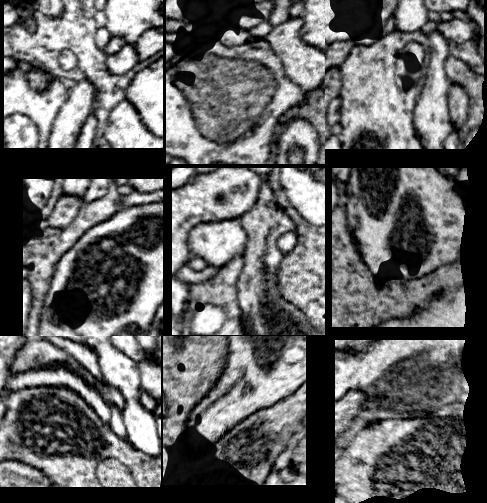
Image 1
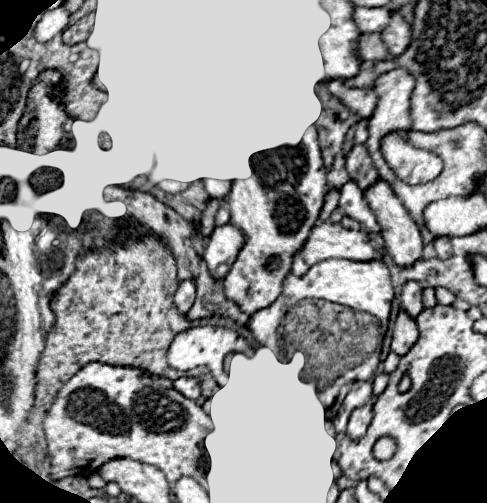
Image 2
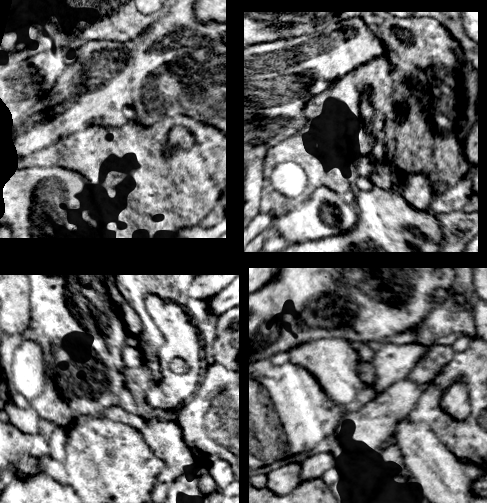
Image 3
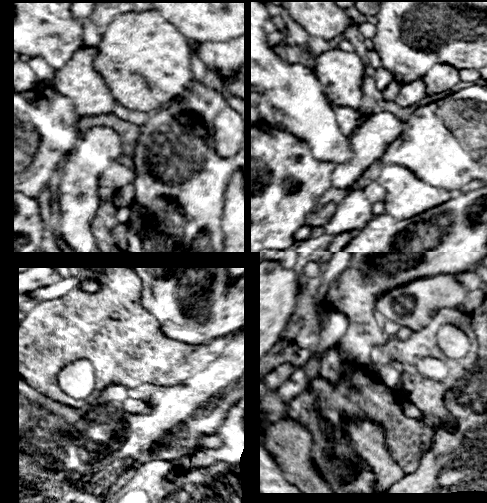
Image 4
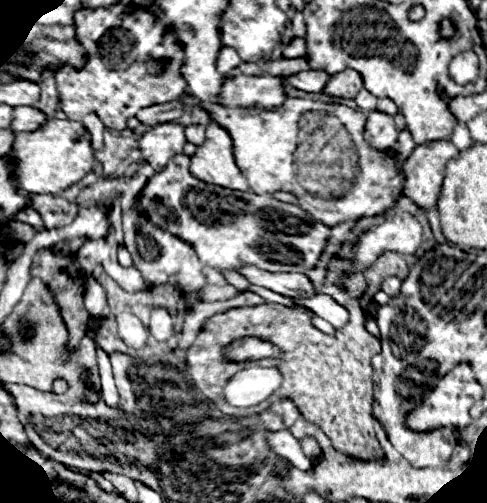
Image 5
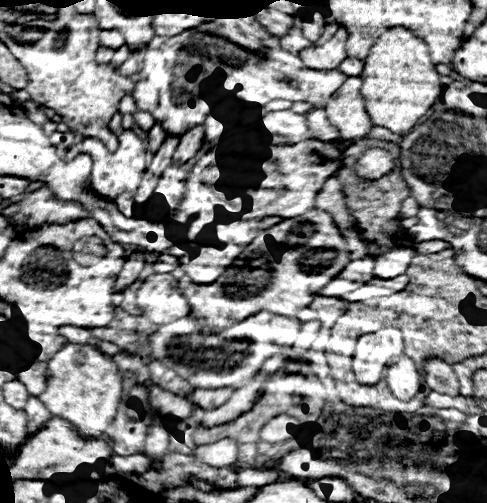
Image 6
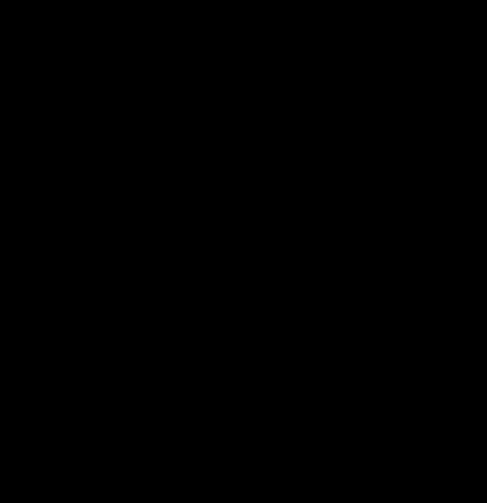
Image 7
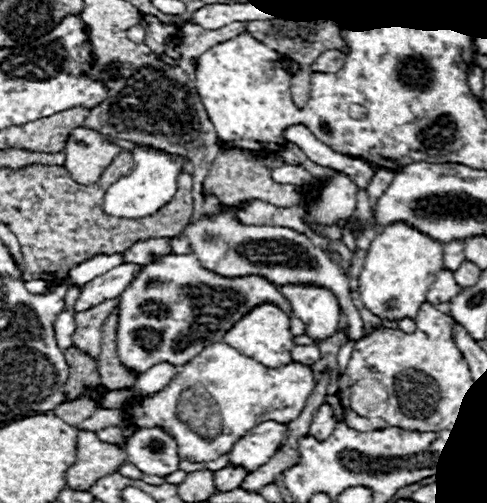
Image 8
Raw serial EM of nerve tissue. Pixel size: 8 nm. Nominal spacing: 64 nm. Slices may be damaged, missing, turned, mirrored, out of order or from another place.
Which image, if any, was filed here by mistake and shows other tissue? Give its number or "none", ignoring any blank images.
none

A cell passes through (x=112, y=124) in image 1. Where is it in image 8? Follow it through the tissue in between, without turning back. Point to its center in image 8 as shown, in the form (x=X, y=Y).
(x=263, y=334)

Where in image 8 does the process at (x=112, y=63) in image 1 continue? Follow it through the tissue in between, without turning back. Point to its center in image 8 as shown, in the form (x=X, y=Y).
(x=226, y=478)

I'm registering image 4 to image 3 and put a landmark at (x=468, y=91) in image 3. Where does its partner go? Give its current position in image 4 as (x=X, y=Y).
(x=317, y=475)

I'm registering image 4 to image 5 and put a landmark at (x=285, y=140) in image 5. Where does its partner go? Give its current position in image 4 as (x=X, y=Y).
(x=441, y=138)

